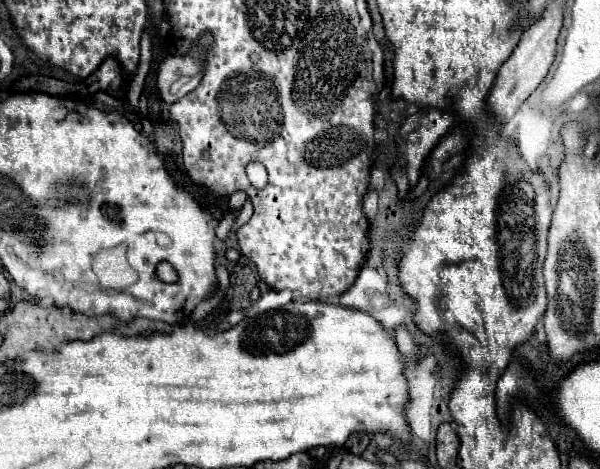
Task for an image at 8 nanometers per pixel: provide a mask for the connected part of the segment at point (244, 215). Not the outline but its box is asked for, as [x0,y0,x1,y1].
[231,199,253,232]

